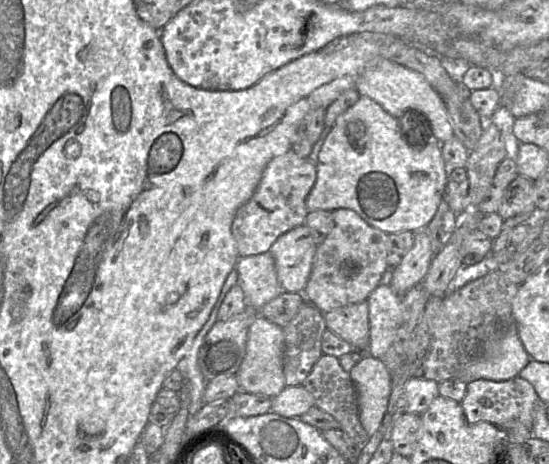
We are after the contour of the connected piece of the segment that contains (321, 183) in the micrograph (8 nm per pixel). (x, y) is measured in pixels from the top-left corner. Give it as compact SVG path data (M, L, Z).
M362 95L353 106L337 117L316 161L316 181L306 199L309 212L335 211L339 208L351 209L369 225L388 234L401 231L417 232L430 223L444 199L449 169L443 158L441 143L429 128L426 126L426 131L422 136L413 135L411 125L418 126L418 117L411 109L403 114L403 120L400 121L384 110L379 103Z

